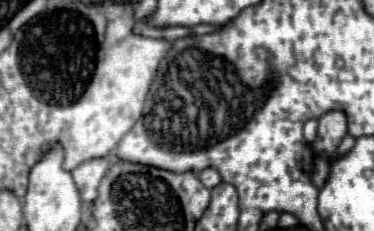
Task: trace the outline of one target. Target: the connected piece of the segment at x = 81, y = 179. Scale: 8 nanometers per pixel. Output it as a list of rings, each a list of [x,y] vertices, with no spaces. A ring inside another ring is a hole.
[[[100,157],[100,159],[84,161],[84,165],[78,165],[76,169],[72,169],[72,177],[78,185],[82,201],[94,201],[96,199],[98,185],[104,179],[104,175],[108,173],[108,167],[110,167],[108,157]]]

